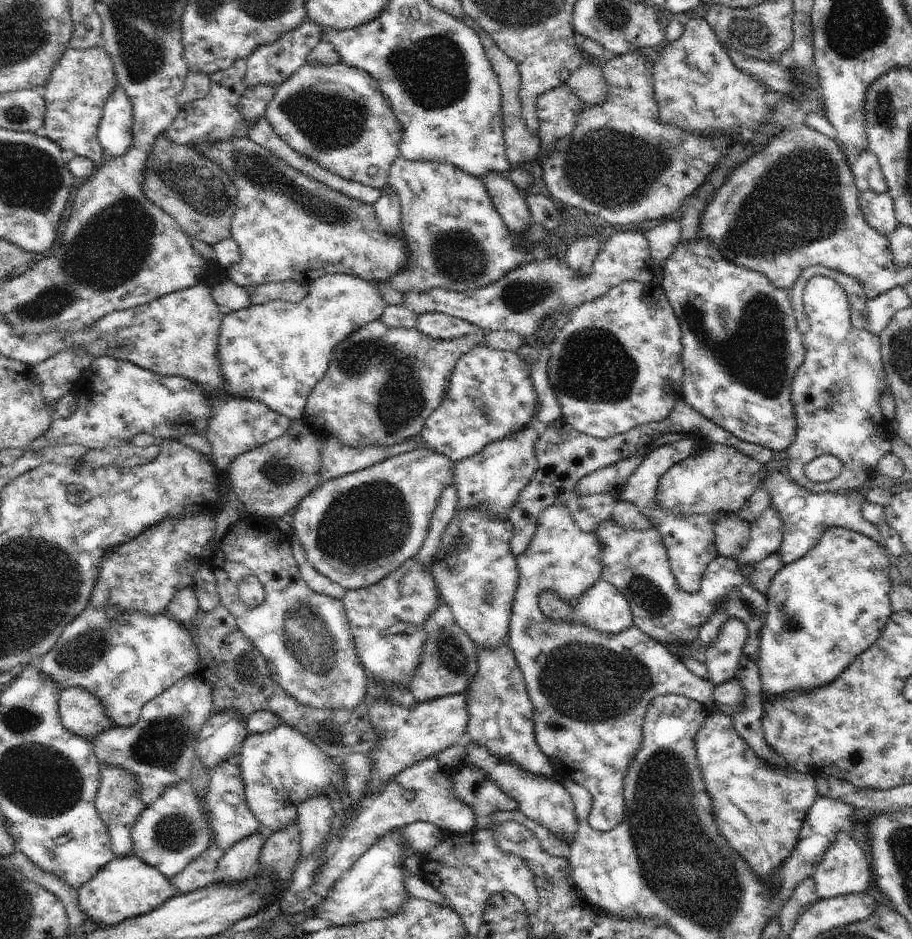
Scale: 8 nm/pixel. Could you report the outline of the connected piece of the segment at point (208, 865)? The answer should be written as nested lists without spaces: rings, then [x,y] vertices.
[[[205,850],[170,880],[177,886],[179,894],[188,894],[213,885],[216,881],[214,870],[218,866],[218,860],[208,850]]]

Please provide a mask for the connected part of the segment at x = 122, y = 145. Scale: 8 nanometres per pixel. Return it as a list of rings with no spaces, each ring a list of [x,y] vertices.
[[[119,84],[109,94],[97,132],[104,154],[116,158],[126,154],[132,144],[133,106],[129,94]]]

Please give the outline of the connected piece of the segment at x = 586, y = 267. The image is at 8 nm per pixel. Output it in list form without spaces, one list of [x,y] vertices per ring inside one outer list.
[[[593,235],[579,236],[572,244],[568,245],[567,253],[563,257],[568,268],[572,268],[576,276],[588,276],[602,243],[603,240]]]

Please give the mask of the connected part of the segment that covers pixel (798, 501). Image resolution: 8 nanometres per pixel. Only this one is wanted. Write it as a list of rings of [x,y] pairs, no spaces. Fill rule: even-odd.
[[[769,471],[767,479],[763,483],[763,488],[771,492],[771,505],[776,508],[783,522],[783,539],[778,551],[781,554],[784,564],[788,564],[801,559],[810,549],[813,549],[823,538],[825,532],[832,527],[842,527],[857,533],[863,534],[884,548],[880,531],[863,517],[862,507],[868,502],[867,492],[872,489],[874,483],[862,486],[860,489],[841,492],[810,493],[799,484],[777,471]]]

